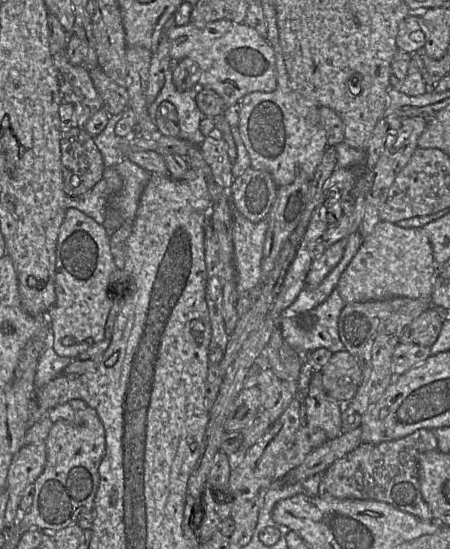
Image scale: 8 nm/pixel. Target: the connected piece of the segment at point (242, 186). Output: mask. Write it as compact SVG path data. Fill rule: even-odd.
M250 166L234 178L229 193L233 207L245 218L257 223L269 214L277 188L270 173Z

